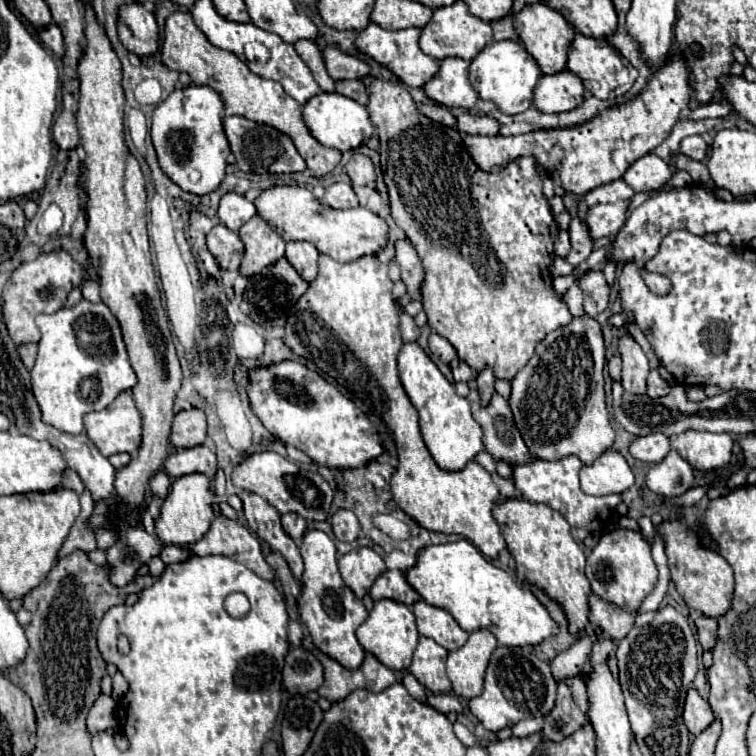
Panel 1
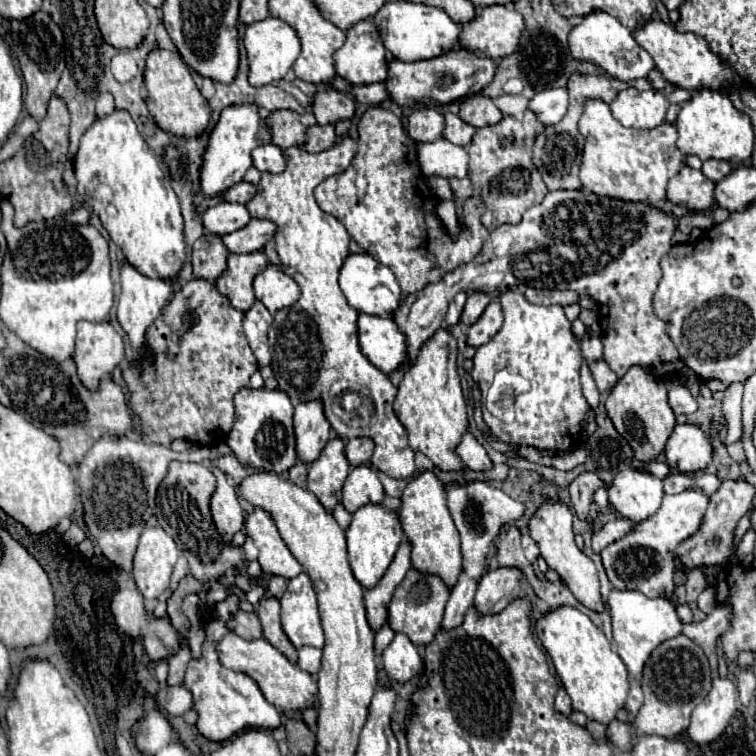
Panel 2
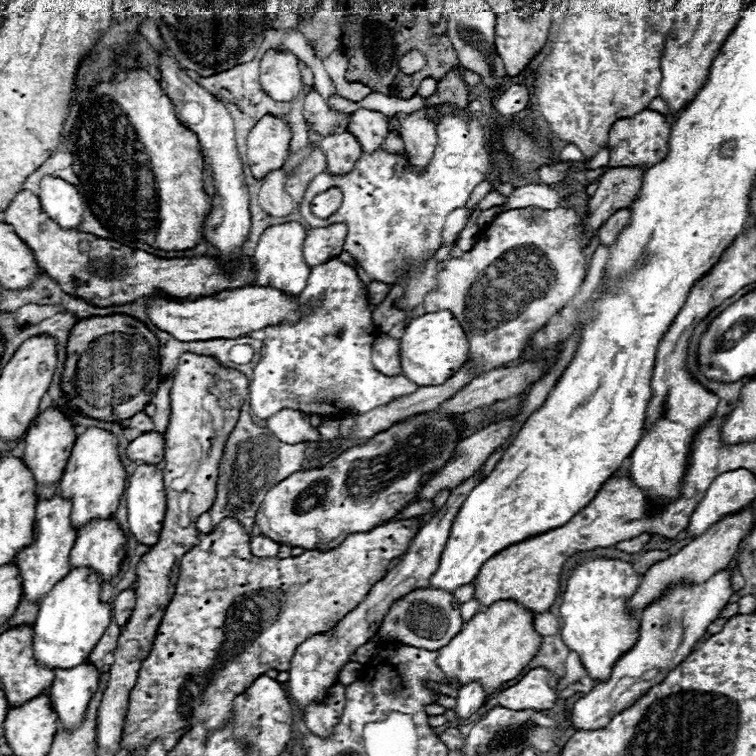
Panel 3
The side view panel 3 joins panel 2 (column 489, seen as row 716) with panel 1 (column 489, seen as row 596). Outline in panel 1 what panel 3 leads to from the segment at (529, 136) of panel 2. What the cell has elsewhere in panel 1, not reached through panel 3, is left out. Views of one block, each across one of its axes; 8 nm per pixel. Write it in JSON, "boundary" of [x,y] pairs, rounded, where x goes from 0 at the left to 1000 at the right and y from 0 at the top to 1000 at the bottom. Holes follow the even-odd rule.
{"boundary":[[[492,106],[489,111],[489,135],[487,135],[487,151],[492,164],[497,167],[497,175],[503,177],[503,222],[508,230],[508,241],[513,249],[513,265],[516,265],[516,280],[519,288],[524,291],[524,296],[537,307],[540,317],[545,320],[545,325],[550,328],[558,352],[561,352],[561,370],[558,370],[558,407],[566,418],[566,431],[585,442],[606,466],[606,474],[614,476],[624,489],[638,489],[643,481],[653,487],[653,497],[656,500],[667,500],[667,503],[677,503],[680,495],[685,489],[690,489],[696,484],[696,479],[704,474],[706,468],[706,458],[712,452],[717,452],[717,447],[728,439],[733,439],[741,431],[754,429],[757,415],[749,410],[749,402],[735,392],[733,381],[730,381],[730,360],[728,360],[728,349],[733,344],[733,310],[730,307],[741,307],[730,275],[722,265],[722,259],[717,257],[717,235],[720,235],[720,225],[709,217],[709,209],[696,206],[696,209],[683,209],[677,212],[667,225],[648,230],[635,225],[624,206],[619,204],[608,177],[603,169],[593,169],[577,161],[569,161],[563,153],[558,153],[550,146],[550,138],[545,132],[545,127],[540,124],[540,119],[529,111],[521,108],[511,108],[511,106]]]}

